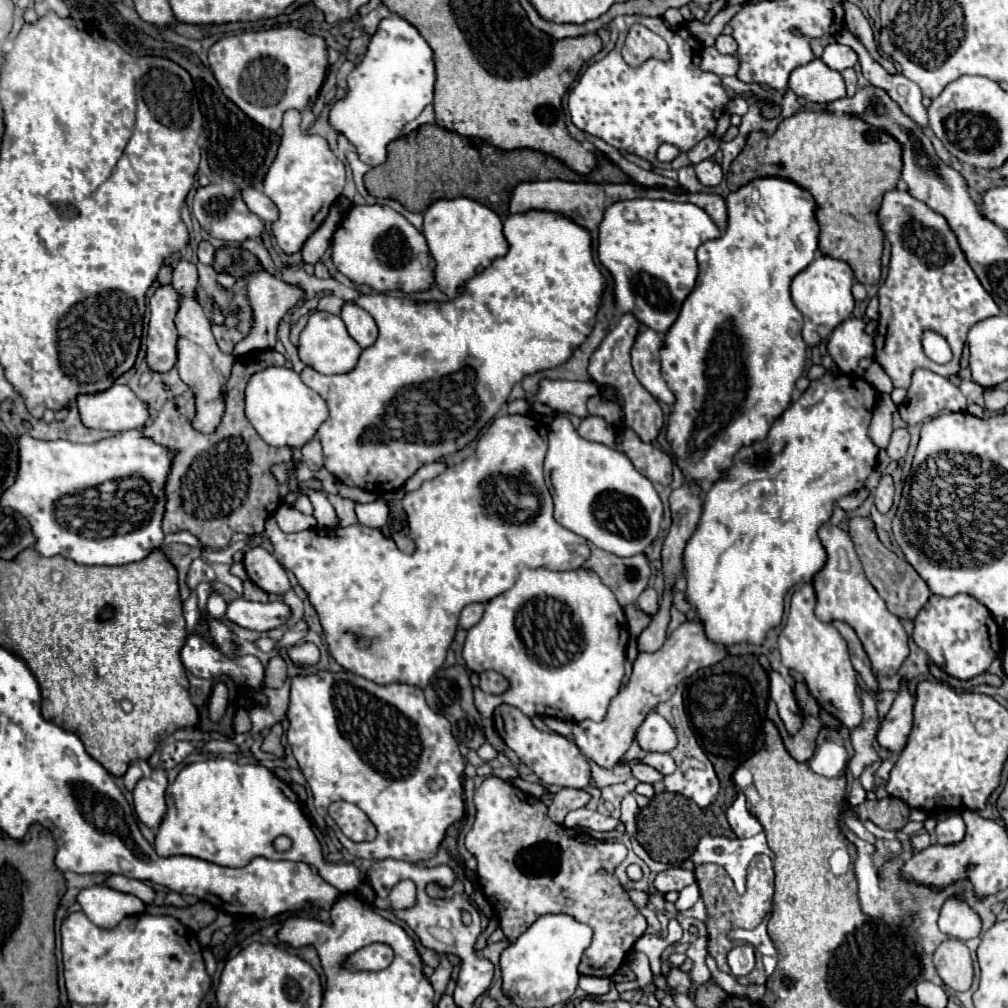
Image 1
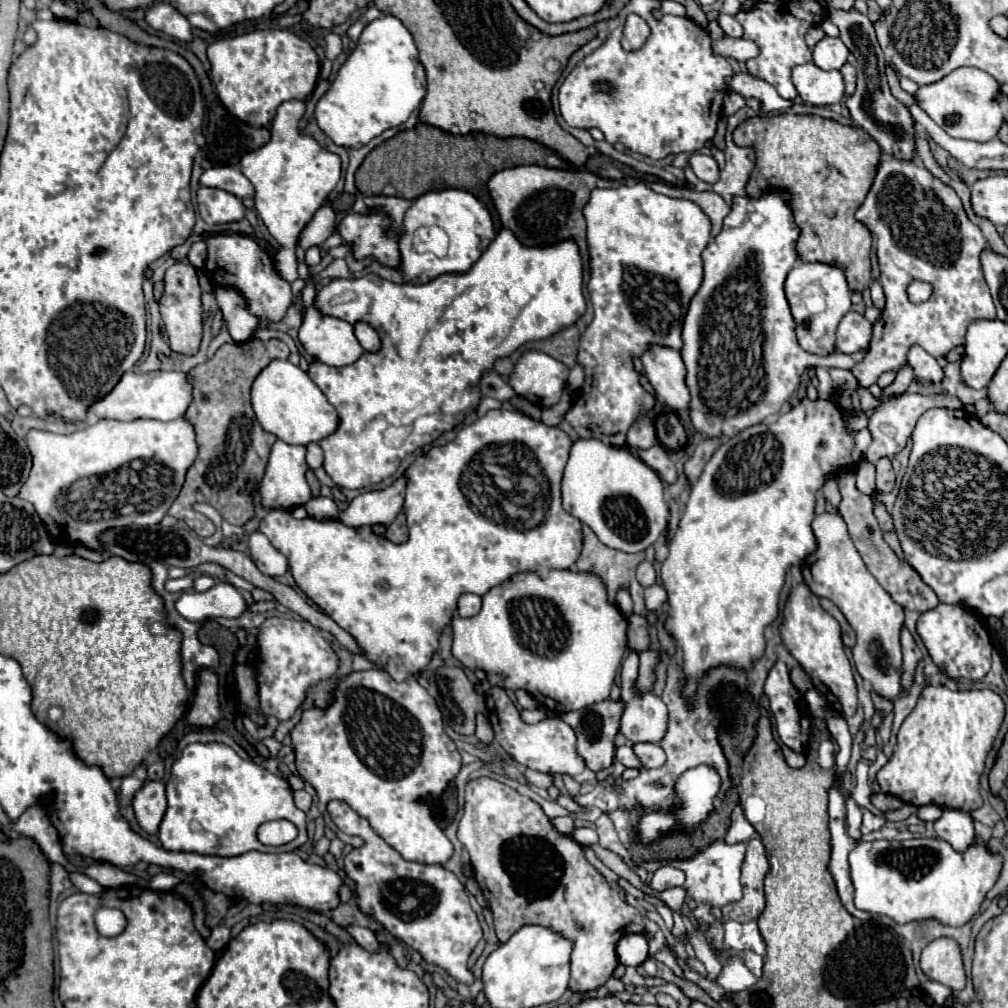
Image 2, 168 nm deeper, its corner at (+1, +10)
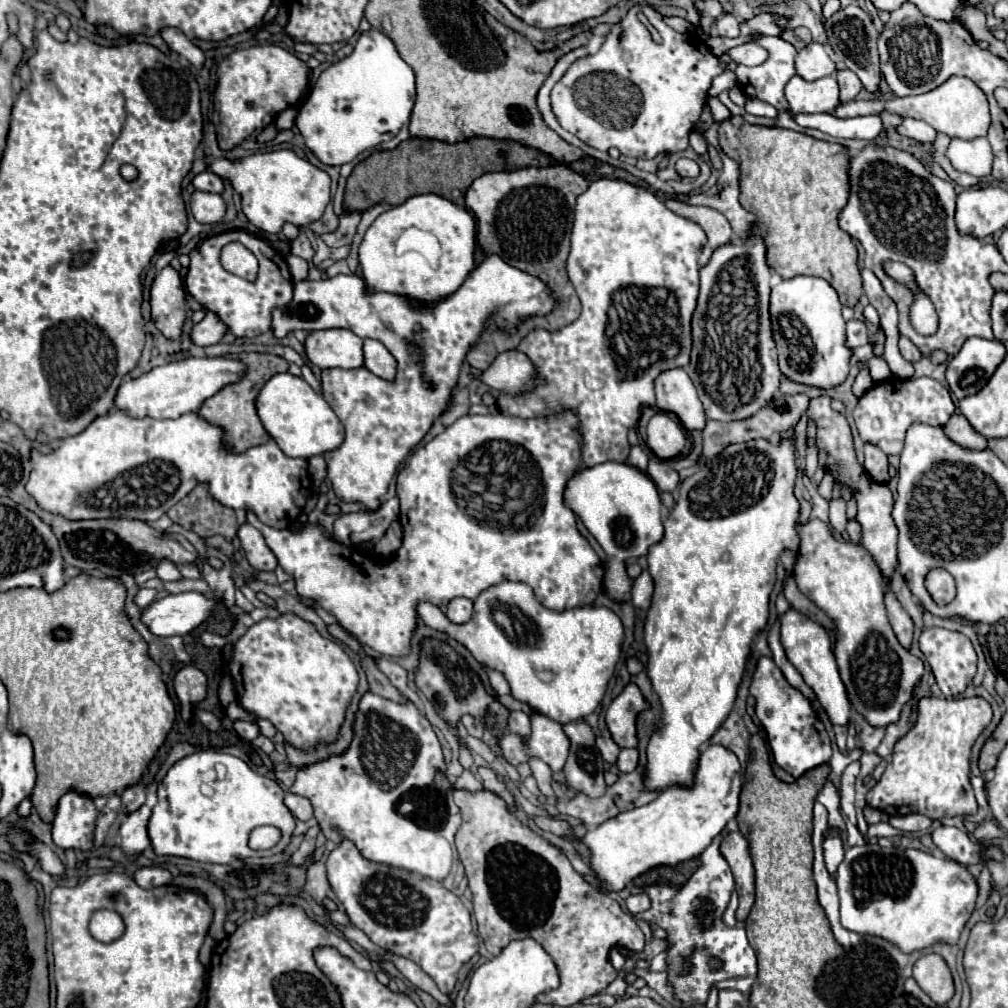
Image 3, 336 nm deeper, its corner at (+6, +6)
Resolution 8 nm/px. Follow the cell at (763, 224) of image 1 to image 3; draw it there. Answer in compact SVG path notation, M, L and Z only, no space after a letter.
M751 229L747 237L753 245L725 243L717 247L709 263L701 267L701 291L691 319L693 349L685 371L699 393L709 421L731 423L755 415L773 401L783 377L777 367L769 315L769 281L773 271L767 263L765 235Z

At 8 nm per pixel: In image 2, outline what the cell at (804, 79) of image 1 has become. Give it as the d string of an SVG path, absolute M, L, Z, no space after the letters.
M814 63L794 67L792 81L804 103L812 105L834 105L844 97L844 81L840 71L822 71Z

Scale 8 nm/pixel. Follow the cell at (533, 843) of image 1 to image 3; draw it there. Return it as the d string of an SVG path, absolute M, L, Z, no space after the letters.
M455 789L453 799L461 809L463 819L455 835L455 845L469 879L469 889L473 893L473 913L487 951L491 955L499 955L509 941L525 937L533 937L537 943L541 943L559 967L561 985L553 991L539 995L539 1003L569 1007L585 997L601 993L617 977L617 971L609 963L609 951L613 947L625 947L631 953L643 951L645 937L635 919L629 913L625 913L617 901L613 901L605 893L597 891L591 883L587 883L571 867L571 861L563 851L559 851L541 835L523 825L517 819L517 815L509 811L507 803L499 795L487 789L475 793Z

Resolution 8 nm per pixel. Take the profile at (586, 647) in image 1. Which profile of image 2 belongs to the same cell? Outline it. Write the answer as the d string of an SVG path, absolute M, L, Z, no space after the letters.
M554 569L546 579L532 573L518 573L506 583L492 587L476 617L452 617L452 653L472 669L482 669L492 685L504 689L526 689L548 711L564 715L604 701L610 695L614 677L626 651L626 619L608 603L606 589L594 575L570 569Z

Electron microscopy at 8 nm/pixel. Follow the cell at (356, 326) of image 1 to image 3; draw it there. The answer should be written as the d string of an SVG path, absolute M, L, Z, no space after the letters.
M365 339L363 341L363 355L365 355L365 367L383 377L383 379L393 379L395 377L395 359L393 355L385 349L383 343L375 341L375 339Z

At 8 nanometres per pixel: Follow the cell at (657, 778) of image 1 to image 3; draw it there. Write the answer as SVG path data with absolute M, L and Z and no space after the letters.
M597 737L597 747L607 763L611 763L611 765L617 763L617 755L621 749L617 747L617 743L611 737Z

